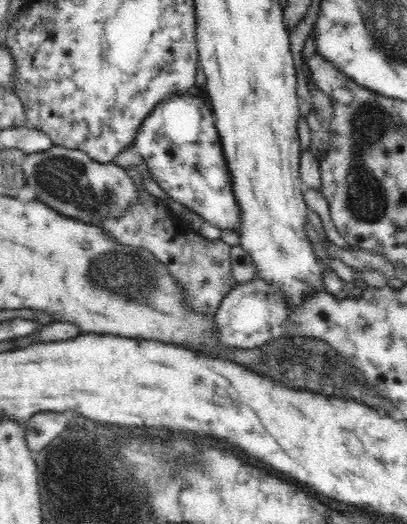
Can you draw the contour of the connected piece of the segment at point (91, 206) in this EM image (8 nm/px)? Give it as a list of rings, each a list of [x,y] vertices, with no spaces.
[[[54,144],[48,150],[27,154],[23,159],[25,184],[30,190],[34,190],[36,200],[46,203],[64,216],[75,218],[89,225],[101,227],[106,217],[118,218],[124,210],[138,200],[139,194],[135,182],[131,176],[128,176],[124,167],[114,163],[98,162],[96,159],[90,158],[83,150]]]

